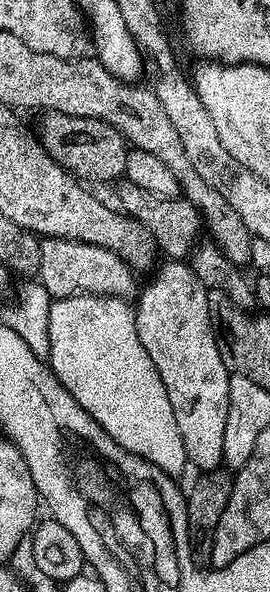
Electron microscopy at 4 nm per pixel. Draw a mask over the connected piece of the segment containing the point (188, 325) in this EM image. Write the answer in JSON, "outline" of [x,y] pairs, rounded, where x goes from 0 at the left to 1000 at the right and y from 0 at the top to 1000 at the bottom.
{"outline":[[[619,441],[596,451],[556,466],[563,471],[533,485],[526,480],[496,507],[507,569],[522,569],[522,583],[537,583],[537,596],[552,596],[626,664],[626,684],[641,684],[641,704],[656,711],[656,725],[670,725],[670,745],[685,752],[696,784],[711,791],[737,789],[722,792],[741,797],[789,796],[826,782],[833,704],[848,704],[848,644],[859,628],[841,625],[833,610],[819,610],[811,578],[800,576],[796,559],[781,552],[770,486],[752,483],[689,443]]]}

